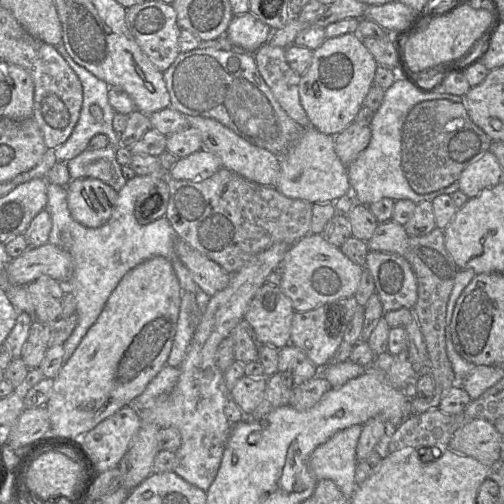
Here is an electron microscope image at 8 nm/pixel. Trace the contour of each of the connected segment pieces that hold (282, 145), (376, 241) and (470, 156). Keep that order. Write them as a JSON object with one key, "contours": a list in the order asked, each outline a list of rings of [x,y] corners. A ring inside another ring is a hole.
{"contours":[[[[198,47],[180,53],[163,72],[170,107],[184,115],[211,118],[250,144],[283,156],[305,130],[280,106],[262,78],[253,53]]],[[[389,220],[379,223],[367,245],[371,251],[397,253],[403,256],[408,238],[403,225]]],[[[426,100],[408,113],[401,138],[403,173],[418,194],[427,194],[457,182],[461,172],[489,151],[492,139],[469,117],[463,103]]]]}

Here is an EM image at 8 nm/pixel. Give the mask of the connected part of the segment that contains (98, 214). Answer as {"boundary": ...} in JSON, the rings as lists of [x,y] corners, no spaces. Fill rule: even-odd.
{"boundary":[[[96,178],[73,179],[66,186],[72,218],[88,228],[104,225],[111,216],[117,192]]]}

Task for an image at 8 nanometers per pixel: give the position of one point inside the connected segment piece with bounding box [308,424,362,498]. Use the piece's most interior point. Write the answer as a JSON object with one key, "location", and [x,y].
{"location":[335,459]}

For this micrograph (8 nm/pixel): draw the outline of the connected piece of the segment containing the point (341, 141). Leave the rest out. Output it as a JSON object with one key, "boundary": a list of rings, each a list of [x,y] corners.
{"boundary":[[[352,122],[342,132],[334,136],[334,149],[342,164],[346,167],[356,159],[369,144],[371,129],[367,125]]]}

